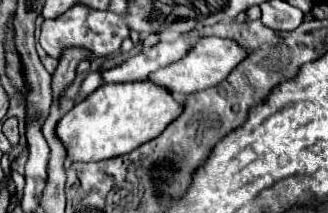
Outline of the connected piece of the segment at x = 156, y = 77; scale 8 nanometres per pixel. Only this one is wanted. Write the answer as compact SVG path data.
M201 37L187 51L187 55L181 61L175 61L175 63L151 73L149 81L163 87L163 89L167 89L175 99L181 99L189 93L203 91L203 89L213 87L219 81L223 81L231 73L231 67L235 67L239 61L243 61L243 57L247 57L247 53L243 53L243 49L233 45L233 41L219 39L219 37Z

